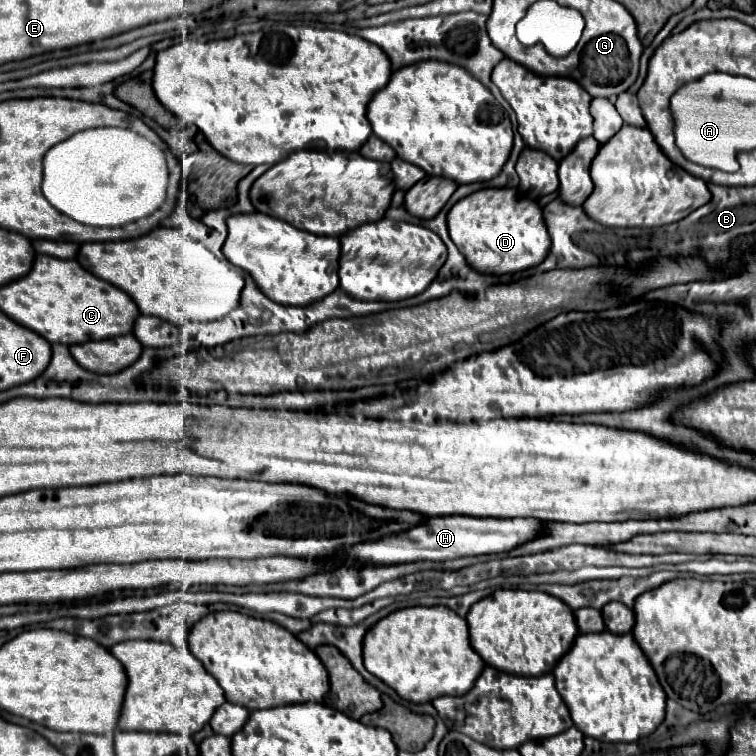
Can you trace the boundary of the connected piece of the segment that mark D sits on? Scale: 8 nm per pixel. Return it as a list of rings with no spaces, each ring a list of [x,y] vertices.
[[[511,187],[481,189],[461,199],[451,207],[447,225],[451,241],[465,255],[467,263],[473,269],[489,275],[517,273],[535,267],[547,257],[551,249],[543,209],[535,199],[525,199],[519,189]]]

